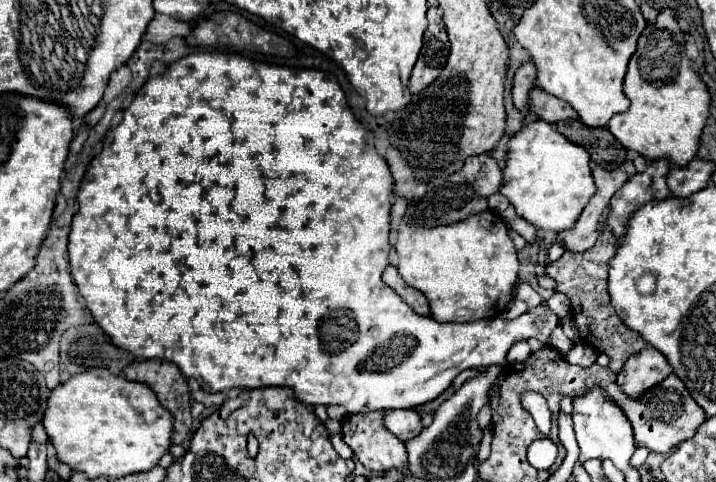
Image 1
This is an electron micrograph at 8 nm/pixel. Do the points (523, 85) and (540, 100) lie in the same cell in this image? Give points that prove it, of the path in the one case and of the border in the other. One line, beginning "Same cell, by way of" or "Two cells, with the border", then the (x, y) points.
Two cells, with the border (538, 87), (535, 87), (529, 95), (529, 107), (532, 109), (532, 112), (536, 113), (536, 116), (540, 117), (540, 120)

